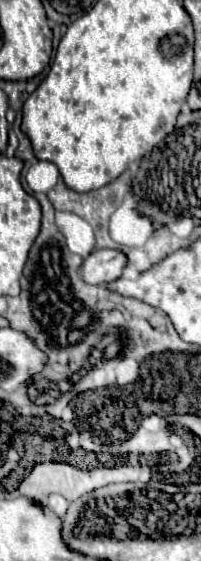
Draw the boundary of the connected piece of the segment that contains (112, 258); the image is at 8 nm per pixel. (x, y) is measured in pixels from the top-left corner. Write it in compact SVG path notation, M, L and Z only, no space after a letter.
M96 249L84 257L80 265L82 279L90 285L106 285L120 277L128 259L122 251L116 249Z

